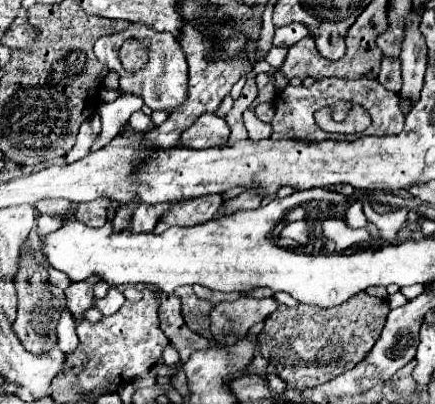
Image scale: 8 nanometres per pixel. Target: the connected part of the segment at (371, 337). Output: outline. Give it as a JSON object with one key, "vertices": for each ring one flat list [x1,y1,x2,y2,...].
{"vertices":[[359,292,355,298,343,302,343,306,333,308,307,304,289,308,279,304,277,310,265,318,265,328,257,336,257,350,269,364,275,364,275,374,287,388,315,388,353,368,367,356,383,330,387,314,387,300,369,296,367,292]]}

